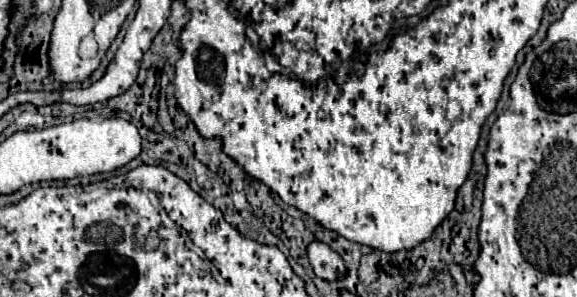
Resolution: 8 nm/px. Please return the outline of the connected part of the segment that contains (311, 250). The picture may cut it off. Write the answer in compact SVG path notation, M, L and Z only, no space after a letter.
M313 240L307 246L307 256L309 262L315 270L315 276L323 280L339 280L345 276L345 264L337 252L333 252L327 244Z

